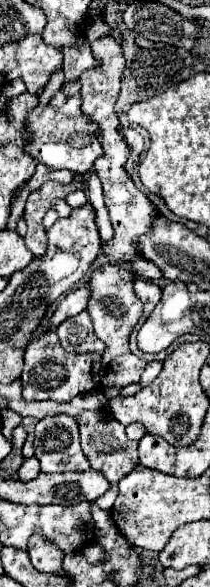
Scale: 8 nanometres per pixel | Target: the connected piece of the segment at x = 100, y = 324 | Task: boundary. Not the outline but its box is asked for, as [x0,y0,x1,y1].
[87,263,147,389]

